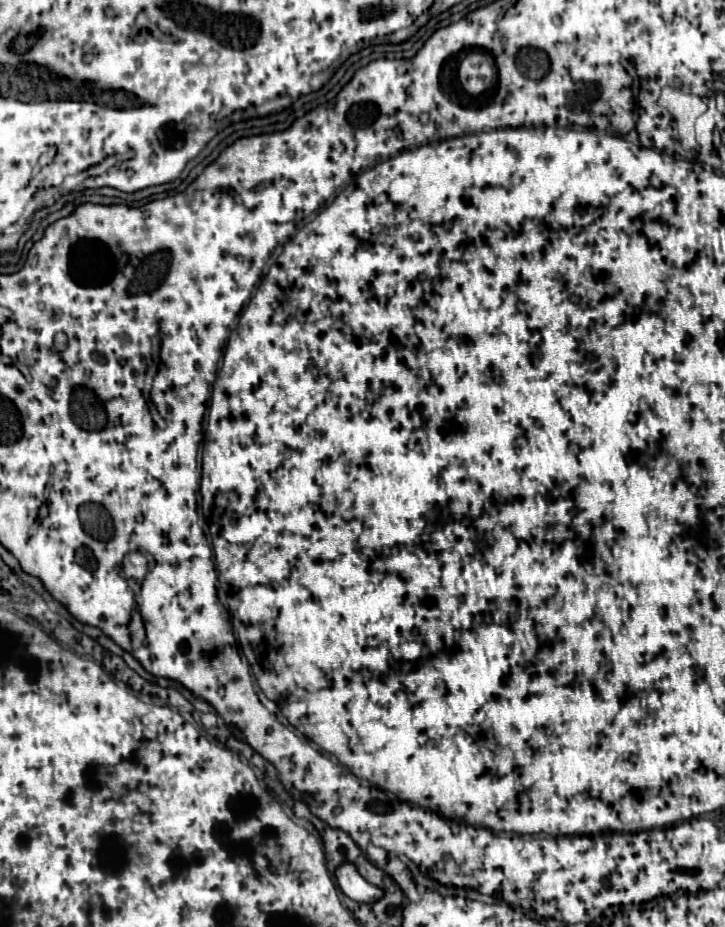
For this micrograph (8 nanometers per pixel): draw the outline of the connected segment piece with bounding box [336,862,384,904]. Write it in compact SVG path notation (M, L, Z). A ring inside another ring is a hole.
M346 862L344 866L340 866L340 868L336 870L336 878L338 878L338 884L340 884L342 892L344 892L348 898L352 898L354 902L370 904L370 902L376 902L376 900L380 900L380 898L384 896L384 892L382 892L378 886L366 882L366 880L356 872L356 868L354 868L350 862Z

